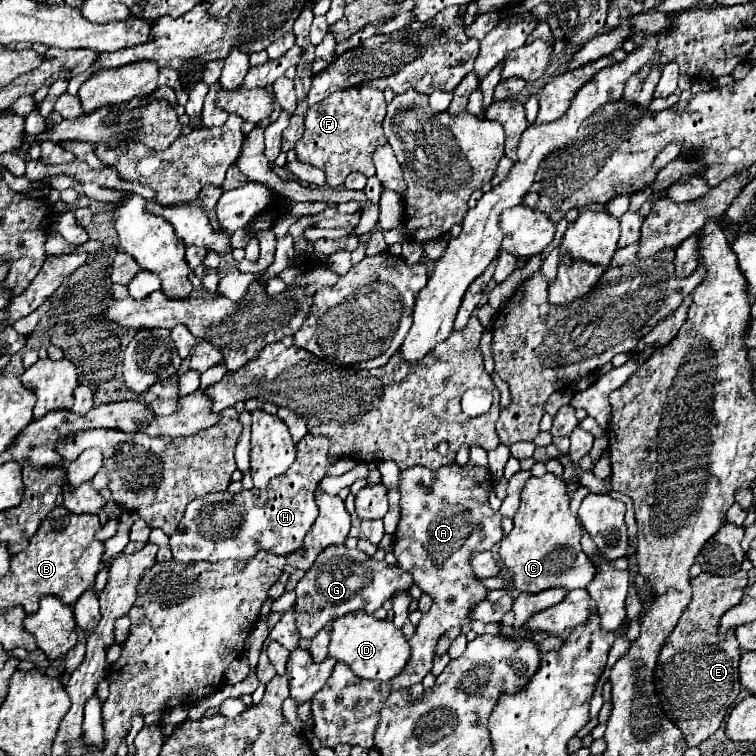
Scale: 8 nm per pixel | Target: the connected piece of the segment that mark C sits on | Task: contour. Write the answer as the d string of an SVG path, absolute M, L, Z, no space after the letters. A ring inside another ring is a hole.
M553 474L543 478L531 476L521 492L521 504L515 514L515 528L499 544L503 574L519 592L537 594L549 588L585 588L597 568L581 550L581 530L577 518L569 510L565 482Z

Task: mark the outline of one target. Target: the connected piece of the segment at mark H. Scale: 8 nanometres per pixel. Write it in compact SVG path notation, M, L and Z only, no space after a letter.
M307 434L297 444L297 458L291 464L291 468L273 478L271 484L265 490L243 490L241 494L229 494L229 492L217 492L207 494L191 502L177 526L177 530L171 534L171 550L173 558L185 564L193 564L203 560L207 556L209 562L219 562L227 558L253 558L259 550L275 552L275 554L291 554L303 546L303 538L313 526L317 518L317 502L315 502L315 490L325 476L327 468L335 462L335 458L329 456L329 438L325 436L313 436Z

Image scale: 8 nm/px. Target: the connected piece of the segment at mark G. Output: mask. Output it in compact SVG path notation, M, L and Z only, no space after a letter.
M345 544L325 548L311 570L297 584L297 602L293 612L297 616L297 630L301 638L313 638L329 622L357 610L373 614L383 606L385 600L393 596L395 590L407 590L413 584L413 578L399 570L397 566L387 566L385 562L375 562L373 558L363 556L359 550L349 550Z

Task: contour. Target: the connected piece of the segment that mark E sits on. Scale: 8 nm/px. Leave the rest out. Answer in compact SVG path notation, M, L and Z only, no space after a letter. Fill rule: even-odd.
M745 570L731 576L711 576L703 572L693 578L693 600L659 652L653 678L657 698L665 716L683 732L687 746L699 746L715 734L741 692L741 646L735 634L717 634L717 622L727 610L741 602L747 584L749 576Z

